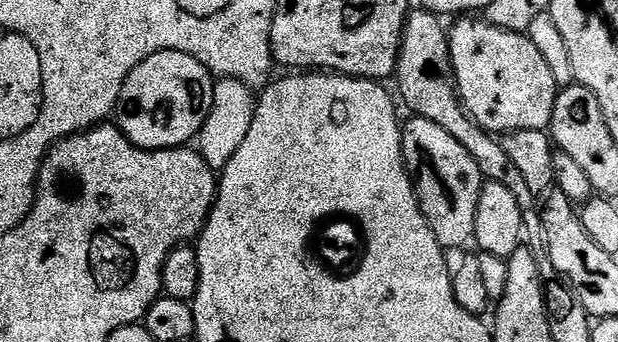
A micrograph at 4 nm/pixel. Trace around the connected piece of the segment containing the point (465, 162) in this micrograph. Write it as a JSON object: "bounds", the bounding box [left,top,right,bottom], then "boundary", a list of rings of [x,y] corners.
{"bounds":[402,116,485,251],"boundary":[[[412,116],[410,120],[408,125],[406,122],[402,126],[403,158],[415,183],[415,198],[437,243],[444,250],[452,251],[475,236],[477,199],[485,178],[477,163],[473,163],[473,155],[469,155],[449,131],[437,127],[437,123],[429,123],[424,117]]]}

